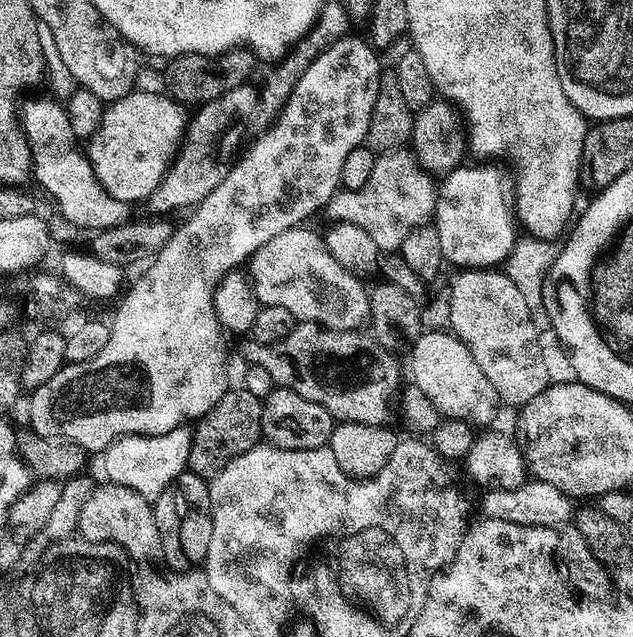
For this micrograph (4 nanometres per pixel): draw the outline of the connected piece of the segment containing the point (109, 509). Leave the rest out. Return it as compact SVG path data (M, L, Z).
M102 484L84 499L79 509L78 537L87 542L101 542L123 551L129 558L139 554L139 542L155 542L159 529L155 519L155 507L142 494L135 494L133 488L114 484Z

